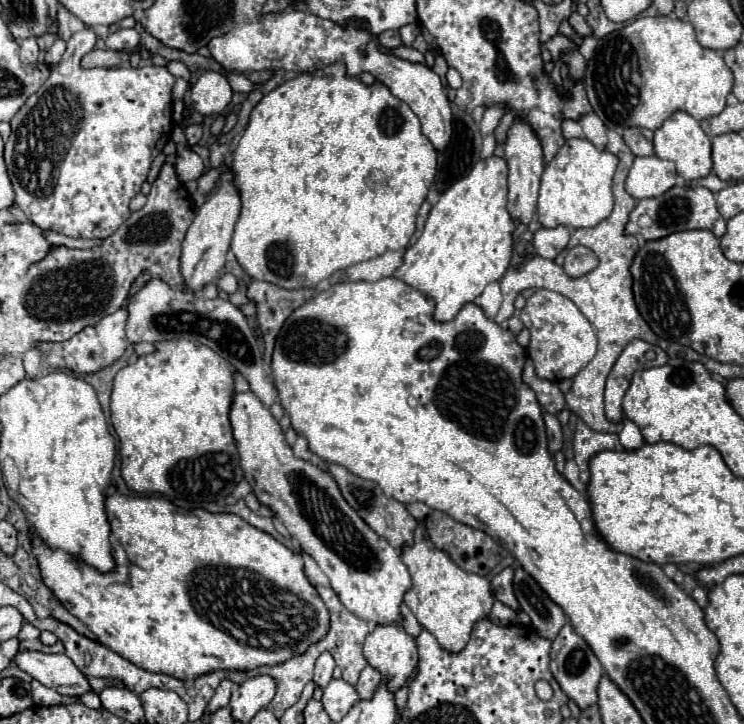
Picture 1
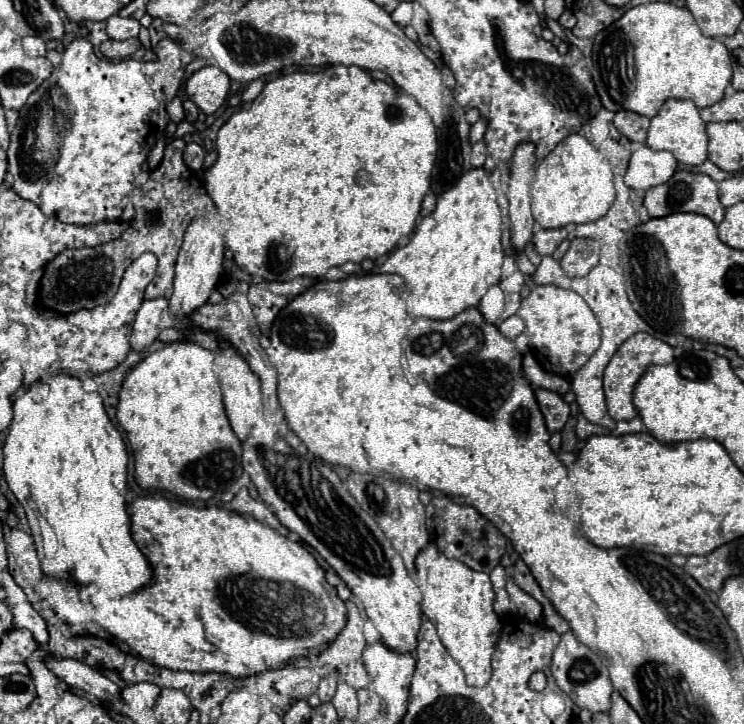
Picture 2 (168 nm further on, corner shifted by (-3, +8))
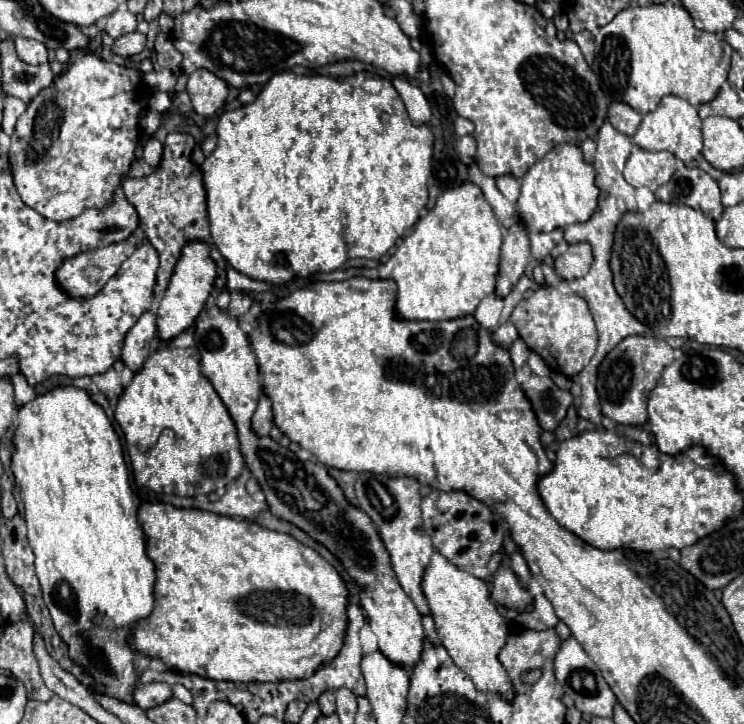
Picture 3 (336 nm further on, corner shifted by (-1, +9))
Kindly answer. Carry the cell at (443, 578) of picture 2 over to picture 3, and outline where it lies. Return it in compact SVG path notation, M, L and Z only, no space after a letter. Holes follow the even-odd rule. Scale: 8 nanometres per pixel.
M432 554L428 570L422 580L422 590L428 600L428 608L436 622L436 632L452 662L474 682L478 692L500 694L504 700L512 700L514 690L508 674L498 660L502 646L508 640L508 624L490 598L490 586L474 578L472 574L452 566L442 554Z

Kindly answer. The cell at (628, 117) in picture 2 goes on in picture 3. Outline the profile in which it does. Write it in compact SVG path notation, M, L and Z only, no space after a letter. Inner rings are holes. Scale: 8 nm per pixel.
M612 102L608 108L608 122L622 134L632 136L640 124L642 116L632 110L626 102Z

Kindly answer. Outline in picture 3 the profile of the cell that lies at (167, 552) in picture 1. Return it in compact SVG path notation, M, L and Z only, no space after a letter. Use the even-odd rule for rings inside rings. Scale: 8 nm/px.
M144 504L138 510L138 518L140 524L146 532L146 550L148 556L154 560L156 568L158 568L158 580L154 586L154 596L156 596L156 606L152 610L152 614L140 622L134 624L132 632L130 632L130 642L132 646L146 654L146 656L154 656L160 658L162 662L166 662L172 668L178 668L180 672L186 674L196 674L200 678L210 678L210 680L226 680L226 682L284 682L284 680L302 680L308 678L316 672L316 668L324 666L326 662L330 662L342 642L344 642L344 634L346 634L346 626L348 626L348 618L346 618L346 606L348 606L348 590L346 590L346 582L342 580L342 576L336 572L336 568L324 560L316 550L312 550L310 546L300 544L298 540L294 540L288 534L280 534L280 532L272 532L272 530L264 530L258 524L250 524L244 520L236 520L236 518L226 518L226 516L218 516L212 512L202 512L202 510L184 510L184 508L174 508L172 504Z

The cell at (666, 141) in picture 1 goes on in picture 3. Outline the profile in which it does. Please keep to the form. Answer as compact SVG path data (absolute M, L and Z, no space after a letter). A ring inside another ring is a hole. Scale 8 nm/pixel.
M664 96L656 110L642 116L642 122L632 136L632 142L644 150L668 150L682 162L692 162L702 150L702 122L694 106L678 96Z

